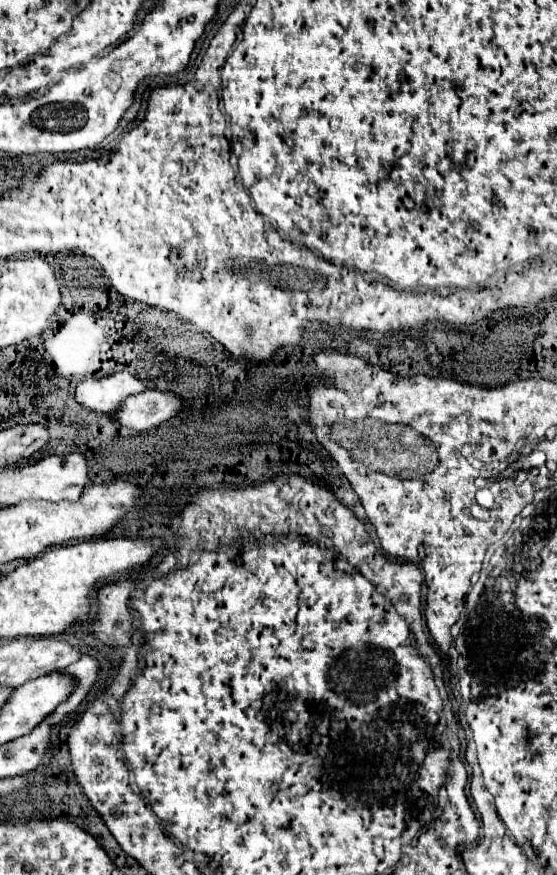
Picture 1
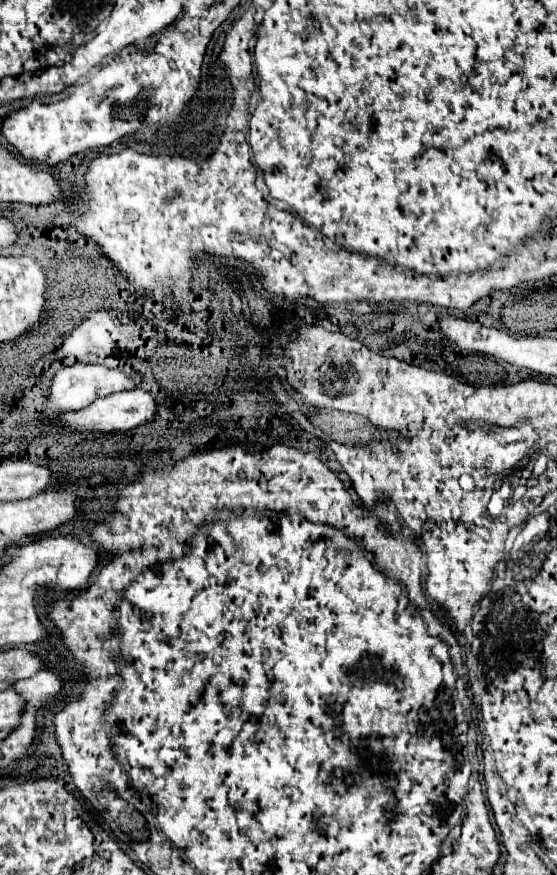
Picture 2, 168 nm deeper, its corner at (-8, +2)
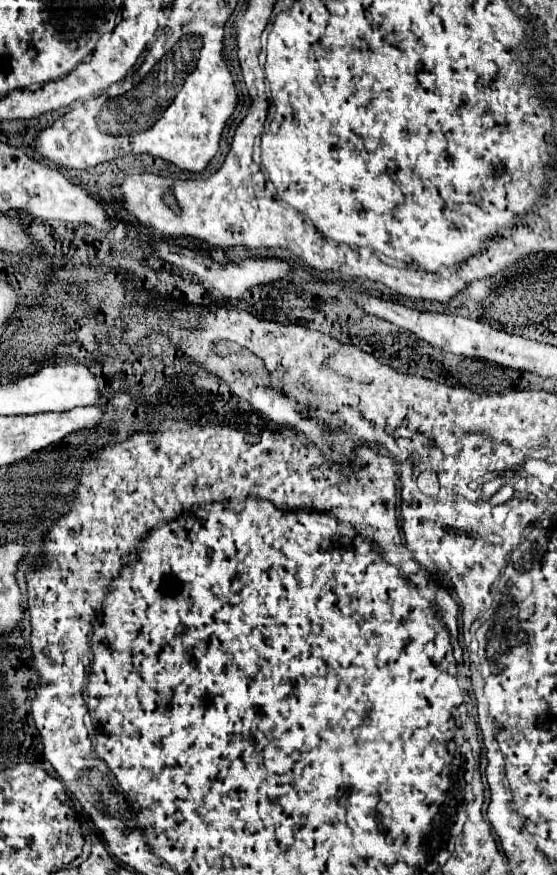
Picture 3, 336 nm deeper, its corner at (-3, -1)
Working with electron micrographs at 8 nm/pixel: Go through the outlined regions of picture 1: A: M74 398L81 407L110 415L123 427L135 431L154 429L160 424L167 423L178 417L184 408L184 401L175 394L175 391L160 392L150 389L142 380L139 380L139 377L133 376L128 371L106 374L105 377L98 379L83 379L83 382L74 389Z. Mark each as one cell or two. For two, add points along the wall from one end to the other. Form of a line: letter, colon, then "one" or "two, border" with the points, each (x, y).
A: two, border (149, 388), (140, 393), (129, 395), (113, 416)

